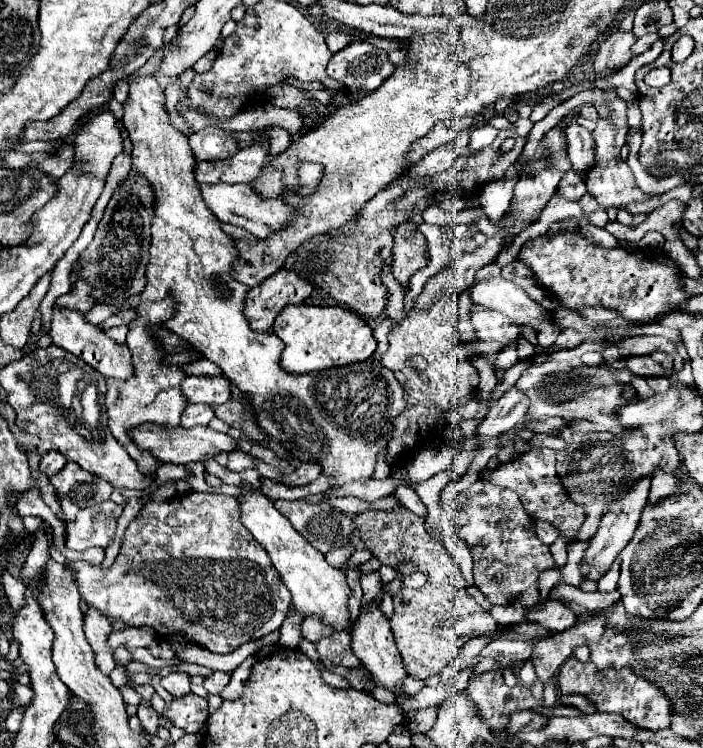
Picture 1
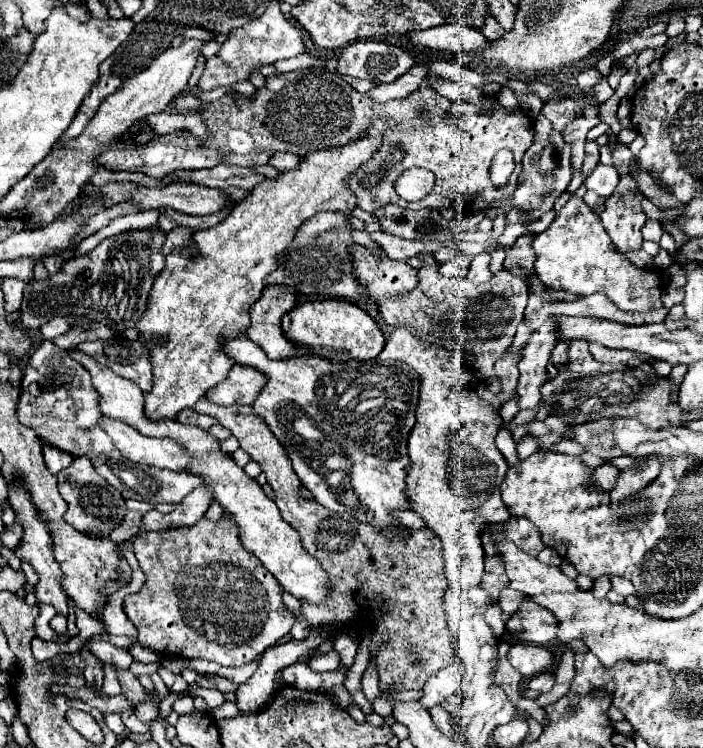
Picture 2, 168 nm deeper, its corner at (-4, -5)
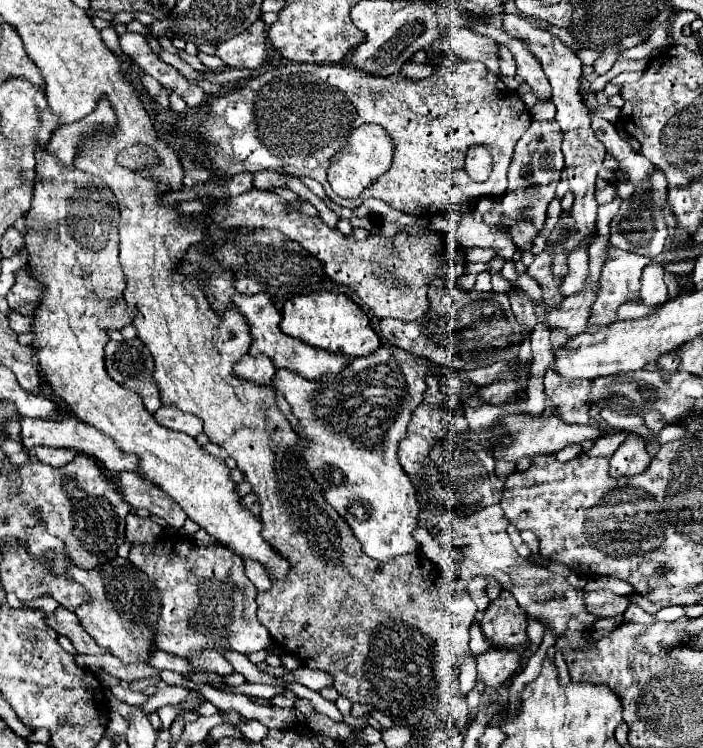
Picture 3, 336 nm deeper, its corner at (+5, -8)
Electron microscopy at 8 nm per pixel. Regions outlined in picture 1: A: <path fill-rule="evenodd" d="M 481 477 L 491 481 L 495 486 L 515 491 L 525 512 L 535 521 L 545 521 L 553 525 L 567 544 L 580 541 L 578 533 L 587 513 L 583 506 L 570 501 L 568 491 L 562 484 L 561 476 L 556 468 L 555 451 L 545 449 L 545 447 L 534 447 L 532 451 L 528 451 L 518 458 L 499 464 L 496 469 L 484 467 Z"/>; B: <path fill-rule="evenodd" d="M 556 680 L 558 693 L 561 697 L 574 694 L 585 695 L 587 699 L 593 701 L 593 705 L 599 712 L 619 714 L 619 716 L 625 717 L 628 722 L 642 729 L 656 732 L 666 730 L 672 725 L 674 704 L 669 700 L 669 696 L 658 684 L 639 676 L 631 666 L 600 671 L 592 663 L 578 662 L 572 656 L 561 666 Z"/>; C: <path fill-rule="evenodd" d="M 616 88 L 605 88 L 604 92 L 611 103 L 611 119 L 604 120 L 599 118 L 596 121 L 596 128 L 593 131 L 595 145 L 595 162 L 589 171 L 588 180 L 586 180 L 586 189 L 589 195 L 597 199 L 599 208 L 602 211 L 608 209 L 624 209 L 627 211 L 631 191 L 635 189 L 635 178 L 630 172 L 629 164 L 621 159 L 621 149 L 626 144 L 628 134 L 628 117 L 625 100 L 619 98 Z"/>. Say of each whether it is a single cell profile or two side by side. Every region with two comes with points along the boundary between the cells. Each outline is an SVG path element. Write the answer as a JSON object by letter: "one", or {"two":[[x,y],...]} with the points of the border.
{"A":"one","B":"one","C":"one"}

